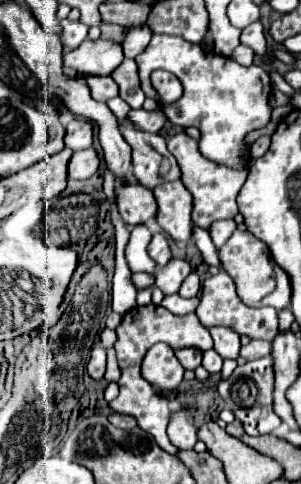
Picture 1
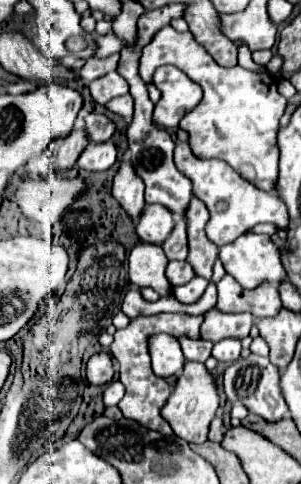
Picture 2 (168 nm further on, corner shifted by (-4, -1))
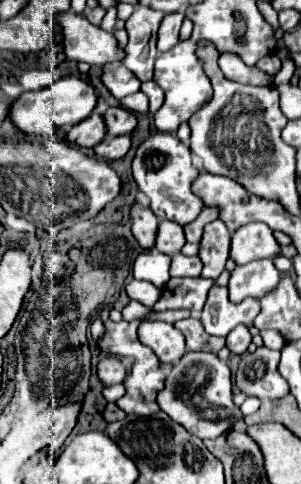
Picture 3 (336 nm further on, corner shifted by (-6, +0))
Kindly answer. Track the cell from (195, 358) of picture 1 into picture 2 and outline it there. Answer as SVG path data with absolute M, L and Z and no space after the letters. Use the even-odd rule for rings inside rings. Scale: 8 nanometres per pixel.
M180 336L178 338L180 346L182 346L182 352L188 360L196 360L196 362L206 362L210 358L210 352L212 352L212 346L210 342L198 338L198 340L190 340L188 336Z

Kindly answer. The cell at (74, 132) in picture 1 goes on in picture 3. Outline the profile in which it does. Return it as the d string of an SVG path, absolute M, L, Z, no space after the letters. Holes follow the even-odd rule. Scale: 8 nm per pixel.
M110 107L102 113L104 117L104 125L106 125L106 133L108 135L126 135L136 127L136 117L134 113L120 109L120 107Z

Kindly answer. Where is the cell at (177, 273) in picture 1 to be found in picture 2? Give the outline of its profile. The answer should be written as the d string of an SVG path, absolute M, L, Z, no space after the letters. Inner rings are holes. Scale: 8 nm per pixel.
M172 260L168 262L168 268L166 268L166 278L170 280L172 286L178 286L178 284L186 284L194 278L194 270L192 266L186 262L186 260Z

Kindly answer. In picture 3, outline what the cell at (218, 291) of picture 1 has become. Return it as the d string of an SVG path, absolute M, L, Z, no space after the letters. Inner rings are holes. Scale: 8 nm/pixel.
M260 259L236 267L228 281L228 297L232 303L242 303L244 299L262 299L272 293L280 283L280 273L270 259Z

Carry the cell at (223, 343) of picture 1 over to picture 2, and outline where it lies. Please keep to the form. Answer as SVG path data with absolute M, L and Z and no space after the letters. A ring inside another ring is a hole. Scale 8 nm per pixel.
M210 308L204 314L200 336L210 342L220 342L224 338L246 338L252 328L252 322L254 316L250 316L248 312L226 314L218 312L218 308Z

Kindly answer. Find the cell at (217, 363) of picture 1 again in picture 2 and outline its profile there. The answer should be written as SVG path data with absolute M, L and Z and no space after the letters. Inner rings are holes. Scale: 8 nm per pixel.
M222 340L222 342L216 342L214 344L214 350L212 350L212 356L218 360L218 362L224 362L224 364L230 364L234 360L240 358L240 352L242 352L242 340Z

